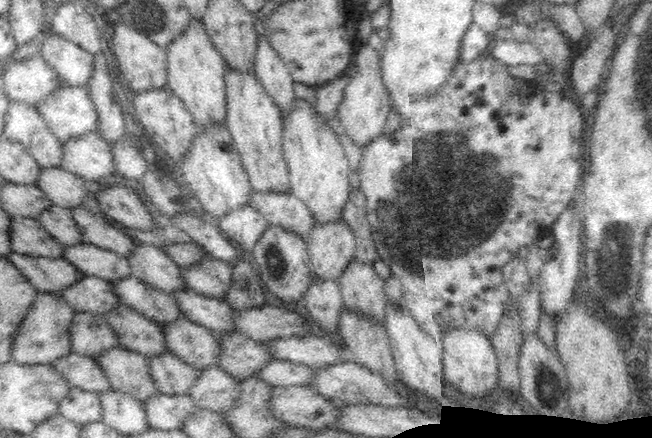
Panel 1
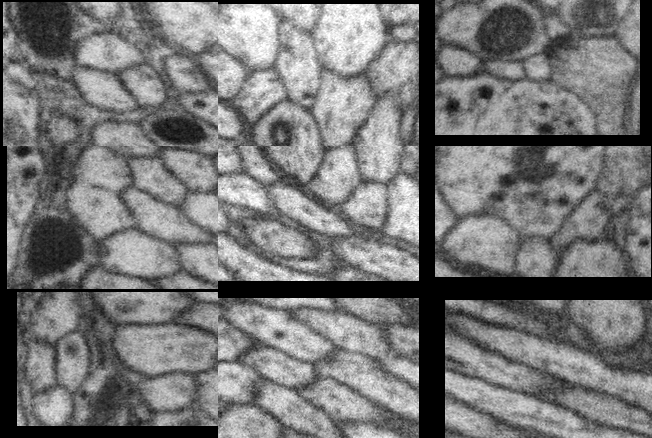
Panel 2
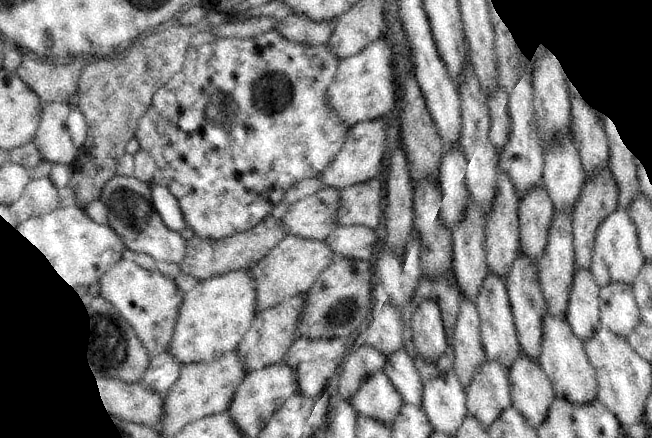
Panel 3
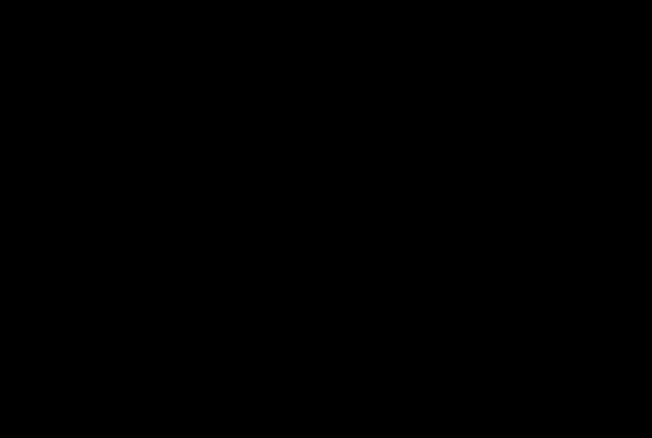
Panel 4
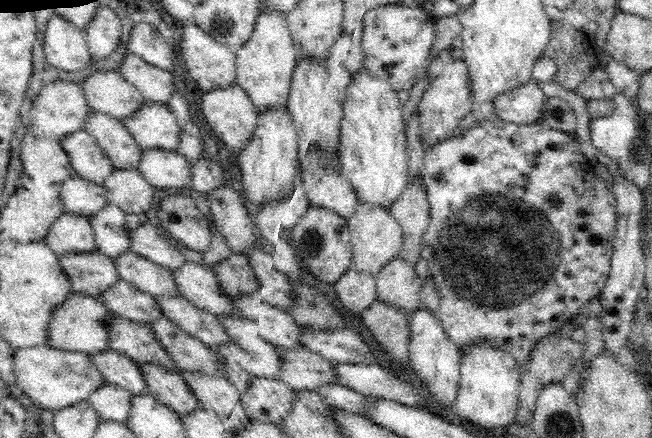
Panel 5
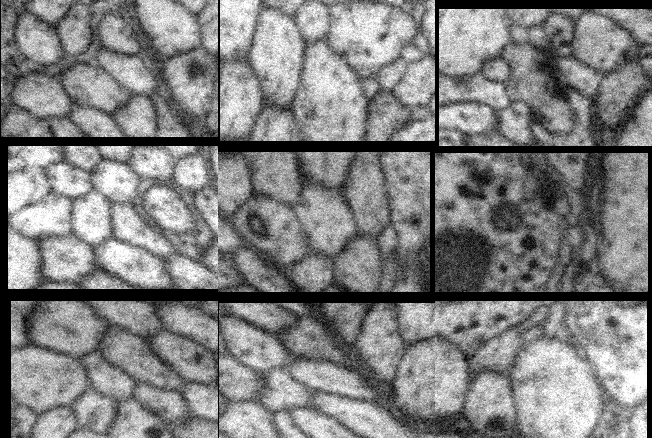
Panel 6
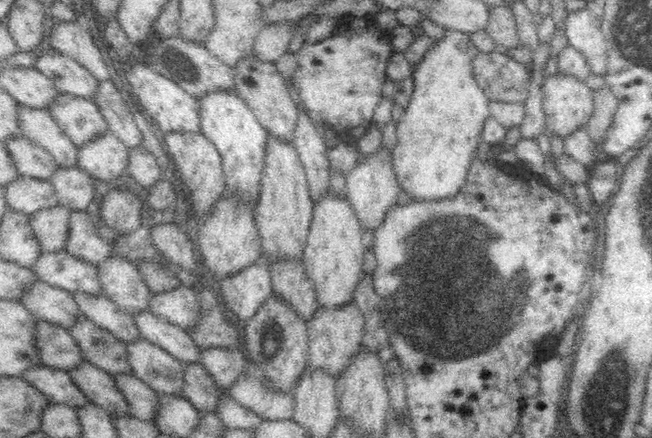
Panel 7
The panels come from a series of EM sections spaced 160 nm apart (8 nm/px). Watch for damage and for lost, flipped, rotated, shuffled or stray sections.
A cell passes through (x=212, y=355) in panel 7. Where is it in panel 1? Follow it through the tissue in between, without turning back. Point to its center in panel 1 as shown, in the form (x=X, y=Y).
(x=266, y=323)

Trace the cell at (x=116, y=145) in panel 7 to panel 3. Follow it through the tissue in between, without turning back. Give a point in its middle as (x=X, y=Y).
(x=401, y=371)

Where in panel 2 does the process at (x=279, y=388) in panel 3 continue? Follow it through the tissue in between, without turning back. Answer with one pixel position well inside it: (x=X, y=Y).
(x=247, y=29)

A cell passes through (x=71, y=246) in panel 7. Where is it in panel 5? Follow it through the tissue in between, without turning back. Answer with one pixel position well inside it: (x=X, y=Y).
(x=144, y=240)

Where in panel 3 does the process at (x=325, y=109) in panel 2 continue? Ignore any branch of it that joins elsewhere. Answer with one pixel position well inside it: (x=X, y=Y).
(x=297, y=260)

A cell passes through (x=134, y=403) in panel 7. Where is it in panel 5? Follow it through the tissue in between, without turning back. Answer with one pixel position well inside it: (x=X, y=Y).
(x=215, y=393)

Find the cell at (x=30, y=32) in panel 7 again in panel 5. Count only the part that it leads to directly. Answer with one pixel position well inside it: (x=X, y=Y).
(x=102, y=33)

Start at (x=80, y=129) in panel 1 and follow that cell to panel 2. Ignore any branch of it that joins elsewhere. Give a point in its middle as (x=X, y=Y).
(x=223, y=158)

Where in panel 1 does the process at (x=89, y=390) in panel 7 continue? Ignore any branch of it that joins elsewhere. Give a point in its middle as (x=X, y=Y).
(x=126, y=371)

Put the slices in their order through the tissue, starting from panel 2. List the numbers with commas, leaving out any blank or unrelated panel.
2, 3, 6, 5, 1, 7

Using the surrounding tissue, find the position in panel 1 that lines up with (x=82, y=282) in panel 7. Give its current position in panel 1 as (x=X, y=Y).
(x=98, y=261)

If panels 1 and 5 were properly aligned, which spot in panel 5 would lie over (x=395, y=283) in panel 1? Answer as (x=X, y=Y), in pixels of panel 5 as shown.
(x=432, y=315)

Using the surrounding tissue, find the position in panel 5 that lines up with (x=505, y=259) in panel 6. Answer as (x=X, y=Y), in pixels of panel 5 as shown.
(x=551, y=243)

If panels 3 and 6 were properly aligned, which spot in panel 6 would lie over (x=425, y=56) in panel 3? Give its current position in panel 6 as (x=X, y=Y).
(x=417, y=411)

